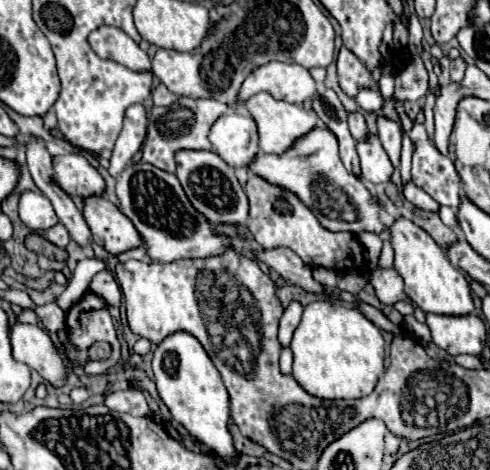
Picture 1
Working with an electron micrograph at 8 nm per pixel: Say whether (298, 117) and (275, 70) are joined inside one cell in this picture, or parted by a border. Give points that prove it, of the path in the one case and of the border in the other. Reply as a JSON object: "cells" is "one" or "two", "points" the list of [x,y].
{"cells":"two","points":[[243,104],[250,97],[266,92],[272,95],[274,99],[279,99],[286,103],[306,105]]}

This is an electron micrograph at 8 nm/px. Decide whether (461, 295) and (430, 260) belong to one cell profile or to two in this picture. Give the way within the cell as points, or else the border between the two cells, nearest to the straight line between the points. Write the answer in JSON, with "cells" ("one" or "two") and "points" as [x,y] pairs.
{"cells":"one","points":[[456,286],[447,275]]}

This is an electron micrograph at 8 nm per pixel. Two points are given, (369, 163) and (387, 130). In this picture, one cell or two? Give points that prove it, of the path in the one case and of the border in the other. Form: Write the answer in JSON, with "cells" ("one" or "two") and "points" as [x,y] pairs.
{"cells":"two","points":[[377,135],[380,138],[380,143],[382,144],[384,151],[386,151],[388,157],[390,158],[390,161],[392,162],[392,165],[397,170]]}

